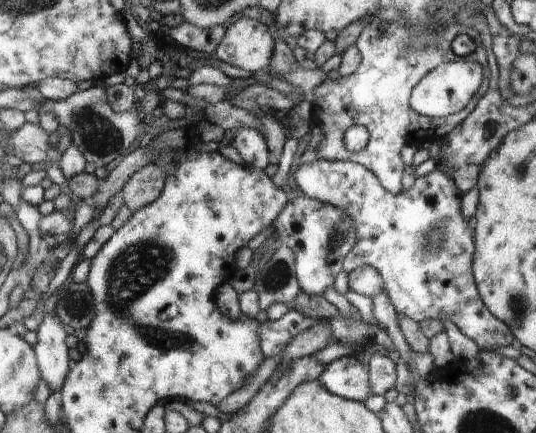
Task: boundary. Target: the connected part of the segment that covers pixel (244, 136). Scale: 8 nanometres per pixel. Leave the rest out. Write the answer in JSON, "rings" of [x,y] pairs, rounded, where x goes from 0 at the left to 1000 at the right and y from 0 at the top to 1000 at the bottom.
{"rings":[[[444,296],[438,321],[431,330],[461,379],[479,393],[491,393],[502,381],[502,337],[479,298]]]}

